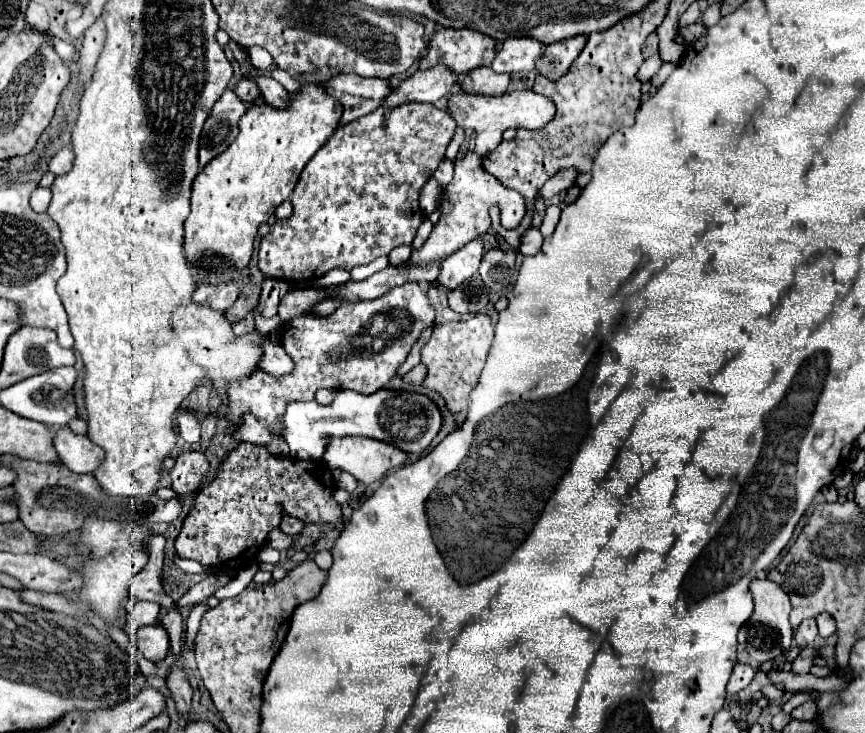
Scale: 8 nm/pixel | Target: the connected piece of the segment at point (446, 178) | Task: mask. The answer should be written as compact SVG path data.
M444 158L442 162L440 162L440 166L436 168L436 172L434 172L434 178L440 182L440 186L444 188L450 180L452 180L452 176L454 176L454 162L452 160L448 160L448 158Z

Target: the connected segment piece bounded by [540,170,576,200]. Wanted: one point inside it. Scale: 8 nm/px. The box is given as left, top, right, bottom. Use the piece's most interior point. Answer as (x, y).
(563, 180)

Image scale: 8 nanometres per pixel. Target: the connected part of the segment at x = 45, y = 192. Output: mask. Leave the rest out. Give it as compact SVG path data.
M36 188L36 192L32 192L30 206L36 212L46 212L48 204L50 204L50 198L52 198L52 190L50 188Z

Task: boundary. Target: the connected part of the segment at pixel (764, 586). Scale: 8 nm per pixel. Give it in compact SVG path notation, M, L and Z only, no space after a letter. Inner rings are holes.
M754 578L750 582L750 592L754 598L754 614L748 618L748 622L740 628L738 632L738 642L746 642L746 652L750 654L752 660L756 660L758 664L762 662L770 662L778 656L782 656L782 652L788 652L792 646L792 626L788 622L788 614L790 614L790 598L788 594L772 580L764 578Z

